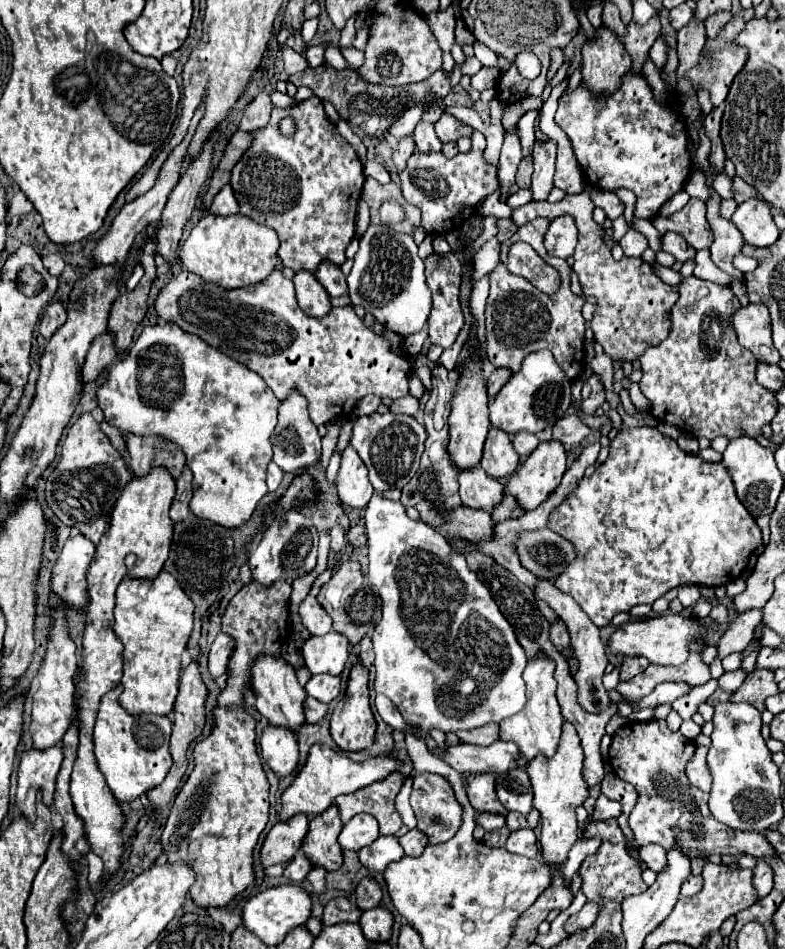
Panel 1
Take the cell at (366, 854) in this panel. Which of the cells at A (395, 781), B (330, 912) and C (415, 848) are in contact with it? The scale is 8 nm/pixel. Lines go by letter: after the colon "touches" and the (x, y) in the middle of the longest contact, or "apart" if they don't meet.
A: touches (387, 835)
B: apart
C: touches (402, 846)

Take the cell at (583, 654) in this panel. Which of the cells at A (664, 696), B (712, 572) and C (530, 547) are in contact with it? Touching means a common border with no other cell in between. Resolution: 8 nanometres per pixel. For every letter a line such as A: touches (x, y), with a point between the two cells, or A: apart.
A: apart
B: touches (576, 603)
C: touches (544, 577)

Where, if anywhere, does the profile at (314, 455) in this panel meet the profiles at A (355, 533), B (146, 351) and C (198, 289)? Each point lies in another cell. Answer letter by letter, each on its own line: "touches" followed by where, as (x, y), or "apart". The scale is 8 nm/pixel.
A: apart
B: touches (273, 432)
C: touches (306, 405)

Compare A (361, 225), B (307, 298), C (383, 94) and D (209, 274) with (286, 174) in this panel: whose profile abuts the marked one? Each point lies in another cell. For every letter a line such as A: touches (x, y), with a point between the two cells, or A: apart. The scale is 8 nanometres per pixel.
A: touches (355, 217)
B: touches (305, 270)
C: touches (319, 98)
D: touches (256, 221)

